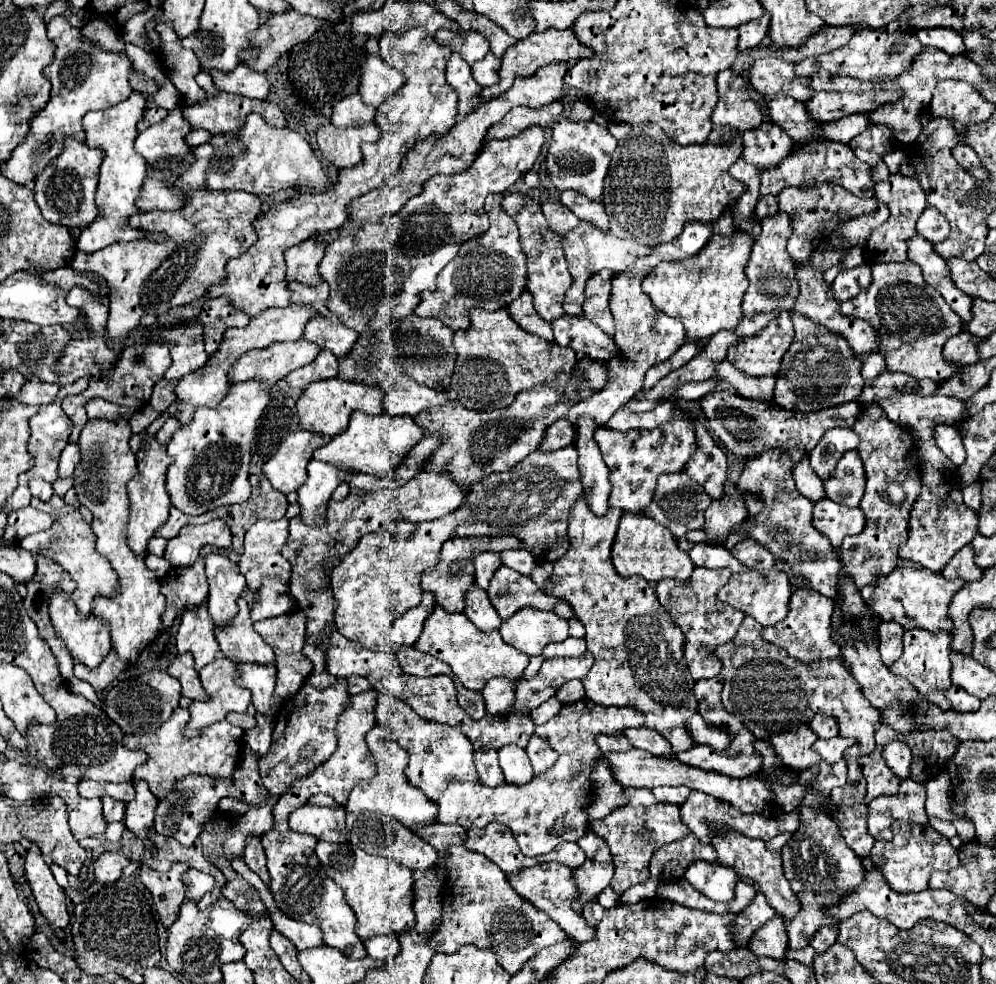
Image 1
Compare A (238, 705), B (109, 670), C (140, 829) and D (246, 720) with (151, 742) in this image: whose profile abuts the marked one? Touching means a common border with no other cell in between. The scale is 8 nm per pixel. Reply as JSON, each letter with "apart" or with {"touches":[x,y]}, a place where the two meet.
{"A":{"touches":[202,731]},"B":"apart","C":{"touches":[148,786]},"D":{"touches":[235,725]}}

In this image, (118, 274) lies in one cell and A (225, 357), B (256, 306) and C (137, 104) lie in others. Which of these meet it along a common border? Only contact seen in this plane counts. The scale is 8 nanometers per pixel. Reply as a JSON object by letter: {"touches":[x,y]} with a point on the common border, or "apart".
{"A":"apart","B":{"touches":[238,255]},"C":{"touches":[131,240]}}

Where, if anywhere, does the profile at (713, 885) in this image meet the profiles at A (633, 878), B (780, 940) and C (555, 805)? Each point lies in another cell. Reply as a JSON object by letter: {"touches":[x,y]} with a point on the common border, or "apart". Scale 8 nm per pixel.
{"A":"apart","B":"apart","C":"apart"}

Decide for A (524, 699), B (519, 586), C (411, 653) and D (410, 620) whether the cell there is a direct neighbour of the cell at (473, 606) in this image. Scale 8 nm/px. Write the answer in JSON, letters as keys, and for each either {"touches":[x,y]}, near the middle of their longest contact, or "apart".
{"A":"apart","B":{"touches":[493,606]},"C":"apart","D":"apart"}

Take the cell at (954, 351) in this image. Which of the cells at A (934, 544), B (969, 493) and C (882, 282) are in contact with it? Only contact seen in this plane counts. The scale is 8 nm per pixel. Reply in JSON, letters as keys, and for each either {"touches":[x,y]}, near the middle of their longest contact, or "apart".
{"A":"apart","B":"apart","C":{"touches":[943,348]}}

